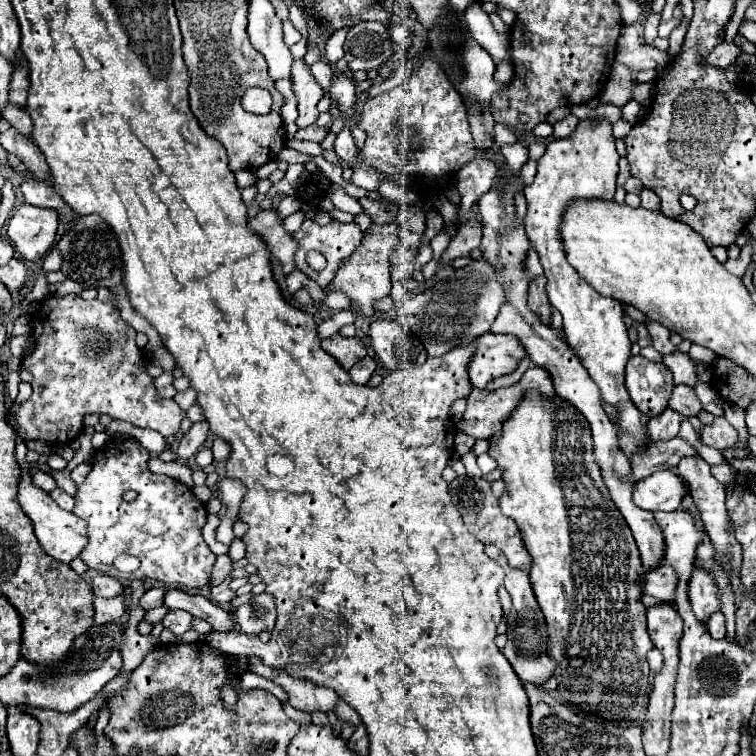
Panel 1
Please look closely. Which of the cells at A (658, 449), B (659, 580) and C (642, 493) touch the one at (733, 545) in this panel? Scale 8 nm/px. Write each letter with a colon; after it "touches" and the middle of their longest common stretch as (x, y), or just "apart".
A: touches (684, 457)
B: apart
C: touches (683, 481)

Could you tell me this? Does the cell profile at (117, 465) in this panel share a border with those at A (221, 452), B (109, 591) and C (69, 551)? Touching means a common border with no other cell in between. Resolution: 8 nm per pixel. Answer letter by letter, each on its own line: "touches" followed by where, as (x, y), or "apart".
A: apart
B: touches (113, 577)
C: touches (86, 530)

